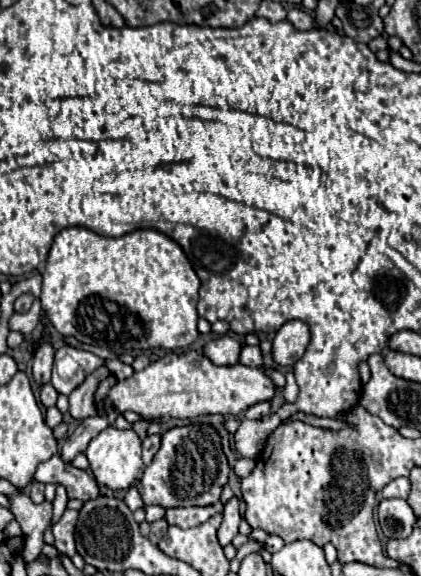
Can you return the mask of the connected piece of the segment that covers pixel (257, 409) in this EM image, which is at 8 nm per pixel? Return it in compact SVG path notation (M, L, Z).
M257 402L245 410L245 418L253 418L253 420L259 420L267 414L269 414L269 402Z

